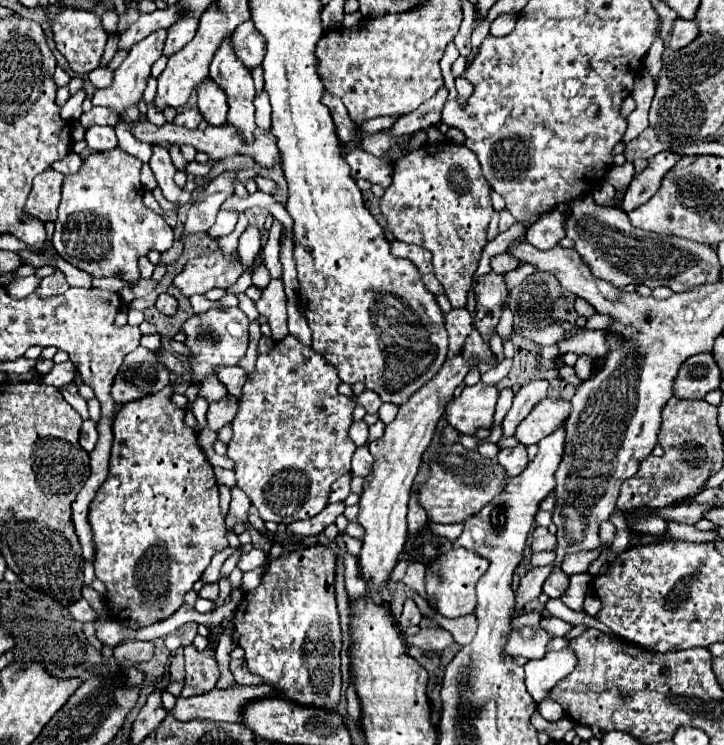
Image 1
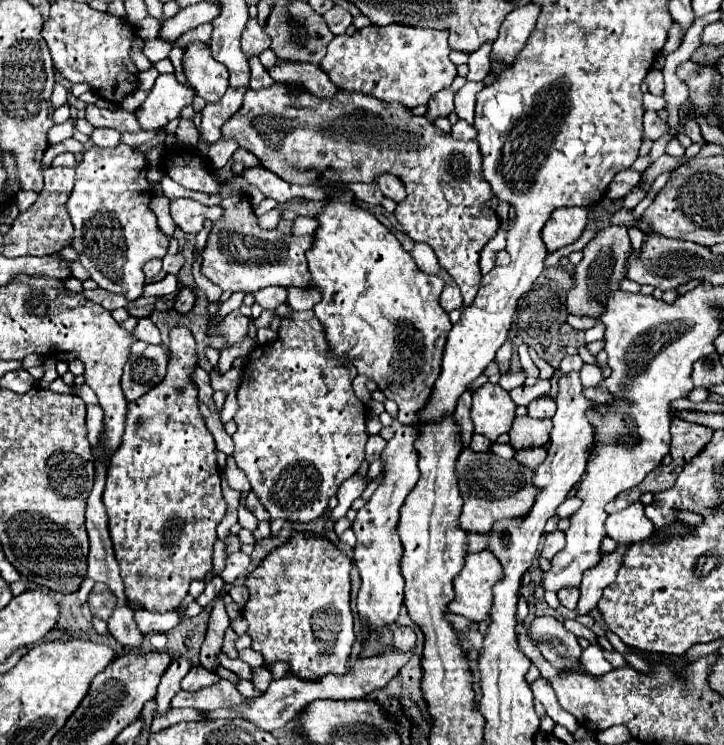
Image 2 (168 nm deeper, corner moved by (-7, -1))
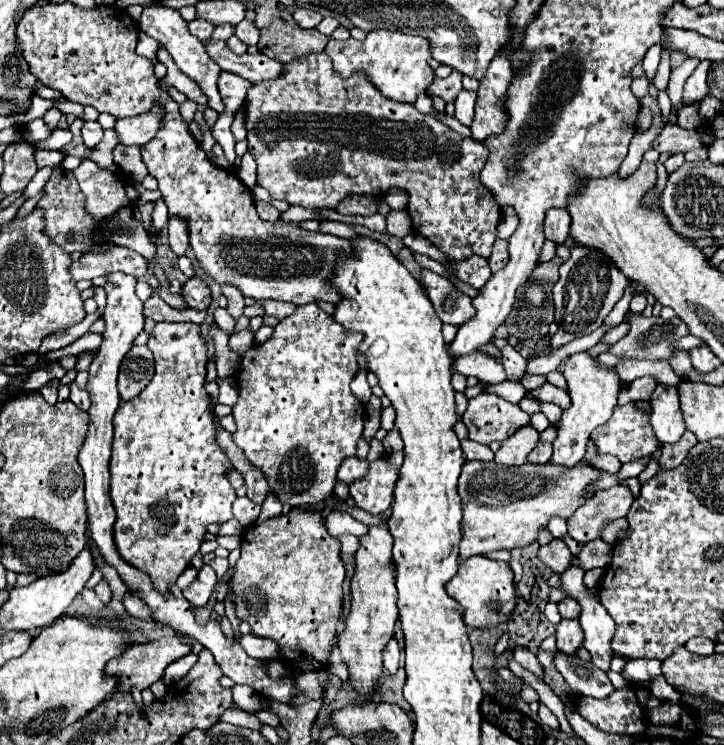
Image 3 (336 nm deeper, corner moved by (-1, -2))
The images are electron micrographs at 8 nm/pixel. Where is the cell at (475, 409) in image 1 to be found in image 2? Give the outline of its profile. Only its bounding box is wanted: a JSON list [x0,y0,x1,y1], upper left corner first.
[471,383,515,441]

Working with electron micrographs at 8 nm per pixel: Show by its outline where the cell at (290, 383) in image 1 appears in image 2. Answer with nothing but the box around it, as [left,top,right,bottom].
[233,311,369,523]

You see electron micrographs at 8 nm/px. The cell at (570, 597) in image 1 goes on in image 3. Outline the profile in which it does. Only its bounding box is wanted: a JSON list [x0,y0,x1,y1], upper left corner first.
[651,676,681,704]

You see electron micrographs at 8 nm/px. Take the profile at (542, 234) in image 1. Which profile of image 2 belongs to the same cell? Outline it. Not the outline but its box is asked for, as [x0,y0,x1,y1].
[541,207,587,251]

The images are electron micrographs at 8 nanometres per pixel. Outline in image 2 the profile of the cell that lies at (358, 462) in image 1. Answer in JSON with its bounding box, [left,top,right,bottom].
[365,435,385,463]

